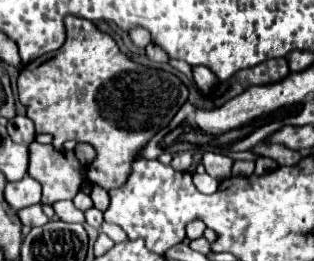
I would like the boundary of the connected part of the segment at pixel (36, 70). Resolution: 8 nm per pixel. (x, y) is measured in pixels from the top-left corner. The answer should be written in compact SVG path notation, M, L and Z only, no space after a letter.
M68 16L64 18L64 28L66 28L66 42L62 44L62 48L26 64L26 68L20 72L18 98L26 106L26 116L36 124L38 134L51 134L54 140L57 138L63 142L68 140L88 142L88 144L78 143L74 150L75 155L84 164L90 164L95 158L87 167L87 179L91 184L99 185L109 191L120 186L128 178L130 162L134 162L140 144L148 142L148 138L152 138L158 130L168 126L168 122L186 102L188 88L172 72L164 70L162 74L162 70L156 68L152 72L150 68L140 66L130 58L126 58L118 50L116 42L108 34L98 30L93 22Z

